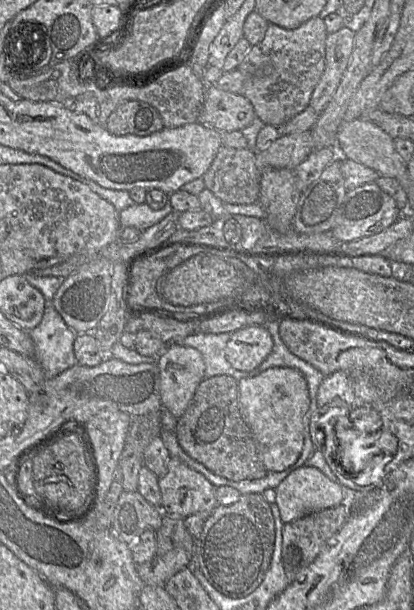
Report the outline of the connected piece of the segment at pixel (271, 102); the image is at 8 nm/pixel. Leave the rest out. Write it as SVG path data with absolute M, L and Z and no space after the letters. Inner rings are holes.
M319 16L295 29L269 23L263 40L250 47L237 69L244 75L242 95L251 102L256 116L263 123L283 127L309 105L311 94L324 71L327 34L325 23ZM264 66L272 66L272 73L255 75Z

